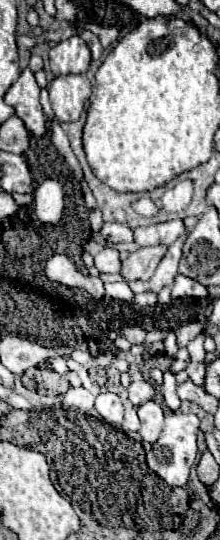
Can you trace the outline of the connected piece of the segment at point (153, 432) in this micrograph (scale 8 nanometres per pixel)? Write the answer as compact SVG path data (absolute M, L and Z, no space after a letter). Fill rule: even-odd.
M146 402L138 406L138 416L140 416L140 436L144 444L154 444L162 432L162 422L164 422L164 412L156 402Z

